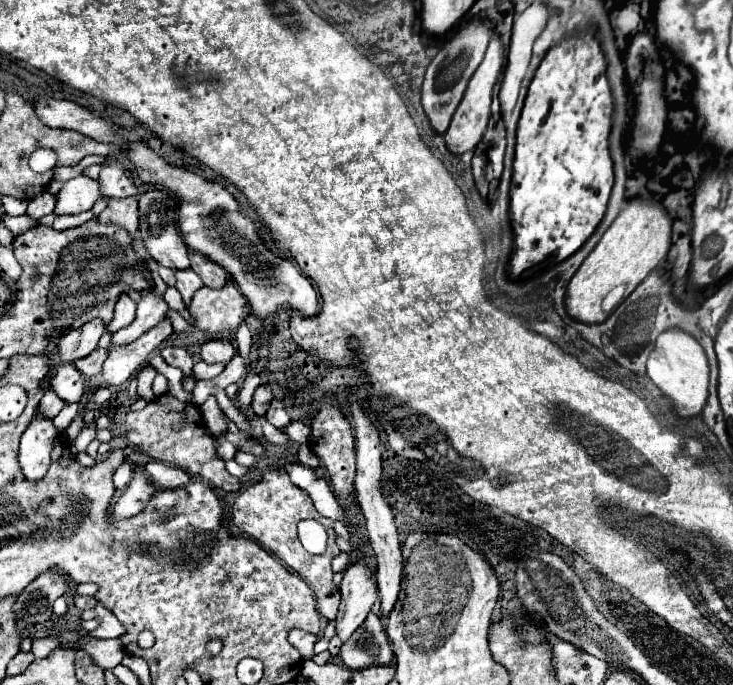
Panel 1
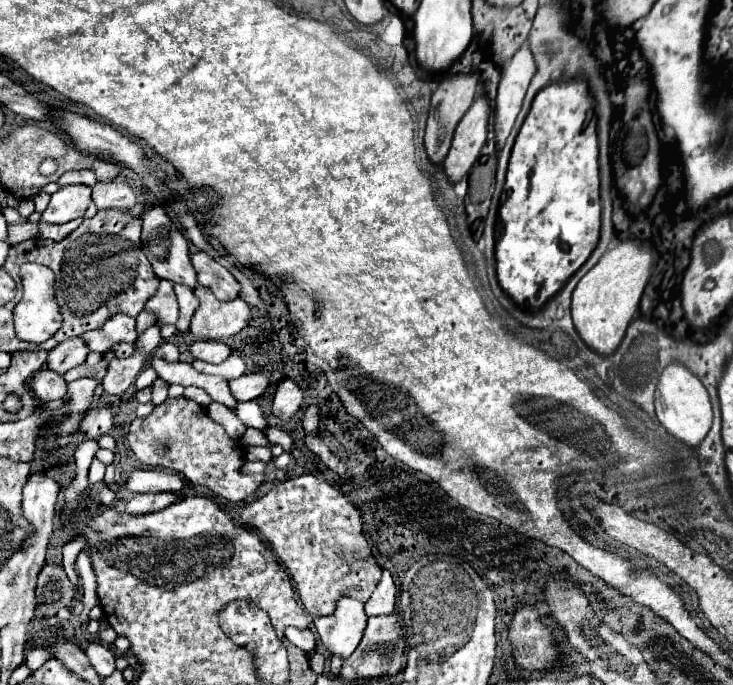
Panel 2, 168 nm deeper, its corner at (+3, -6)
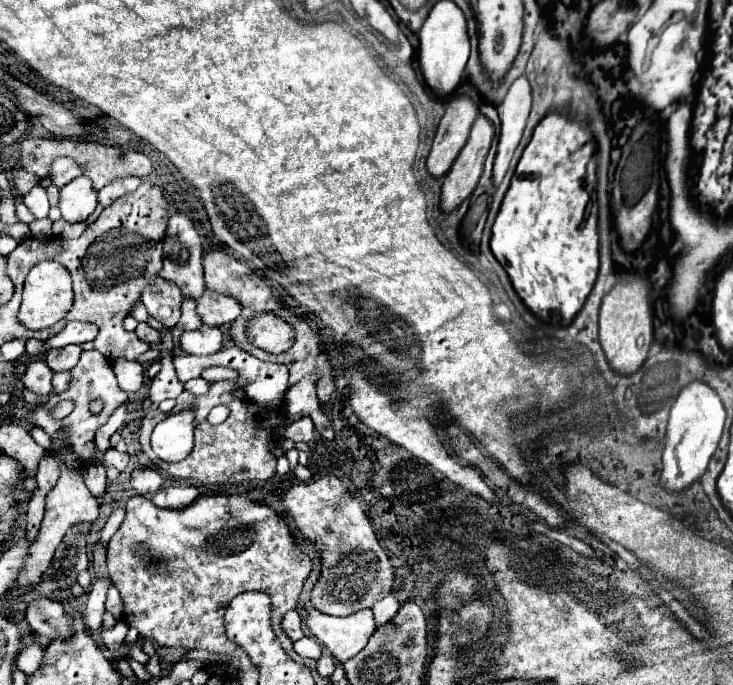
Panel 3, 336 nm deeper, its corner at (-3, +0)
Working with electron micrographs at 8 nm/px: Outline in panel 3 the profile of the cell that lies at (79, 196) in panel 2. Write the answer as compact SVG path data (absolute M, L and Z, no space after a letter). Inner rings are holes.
M88 176L74 178L64 188L60 188L60 212L68 222L86 220L96 208L96 190L92 188L92 180Z

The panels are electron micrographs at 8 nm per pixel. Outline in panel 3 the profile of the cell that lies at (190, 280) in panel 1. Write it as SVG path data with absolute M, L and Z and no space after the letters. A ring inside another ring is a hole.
M184 298L182 302L182 316L176 324L178 330L196 330L200 326L200 316L196 314L196 300L194 298Z

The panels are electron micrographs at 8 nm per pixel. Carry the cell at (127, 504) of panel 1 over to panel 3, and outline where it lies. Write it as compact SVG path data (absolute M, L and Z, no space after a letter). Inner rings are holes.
M172 486L154 494L150 500L160 508L182 508L194 502L200 496L200 490L194 486Z

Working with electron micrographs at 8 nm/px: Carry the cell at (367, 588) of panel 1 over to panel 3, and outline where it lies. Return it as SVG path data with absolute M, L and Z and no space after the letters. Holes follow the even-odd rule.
M370 608L358 610L344 618L336 618L312 610L308 614L306 624L310 634L322 646L326 646L338 662L346 662L354 654L358 654L368 644L370 636L376 630L376 622L372 618Z

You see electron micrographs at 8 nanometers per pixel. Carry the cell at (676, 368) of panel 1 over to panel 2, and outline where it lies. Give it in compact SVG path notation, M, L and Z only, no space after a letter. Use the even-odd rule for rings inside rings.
M672 362L664 368L656 388L656 418L676 440L688 448L698 448L712 428L712 404L702 382L682 364Z

